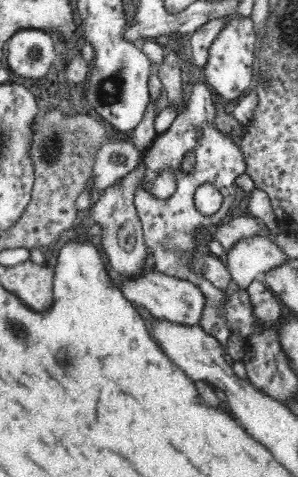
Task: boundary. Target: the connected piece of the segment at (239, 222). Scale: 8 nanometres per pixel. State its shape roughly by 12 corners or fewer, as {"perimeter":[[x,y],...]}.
{"perimeter":[[233,218],[214,233],[223,249],[253,236],[264,236],[258,220]]}

